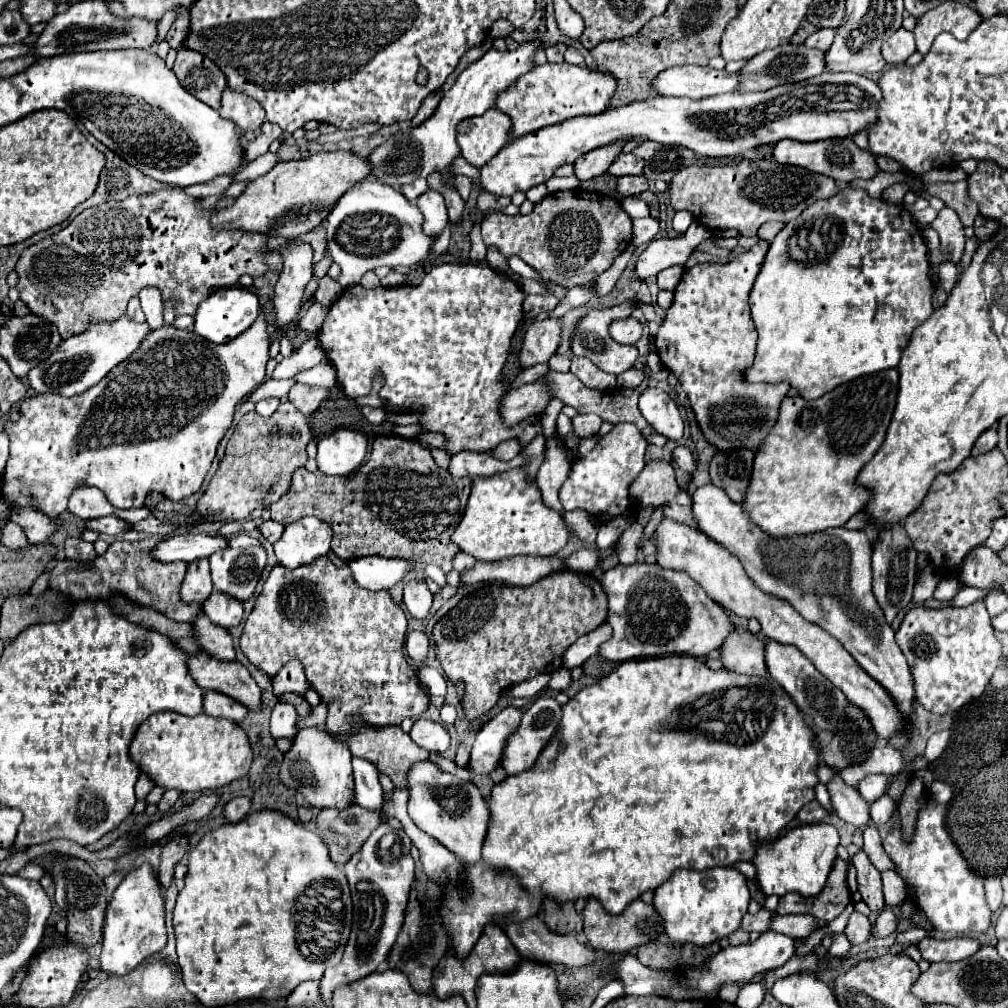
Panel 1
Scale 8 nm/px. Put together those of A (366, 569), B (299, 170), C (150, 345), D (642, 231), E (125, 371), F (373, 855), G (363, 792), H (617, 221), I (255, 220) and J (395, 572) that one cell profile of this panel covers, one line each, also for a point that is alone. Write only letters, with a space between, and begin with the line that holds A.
A J
B I
C E
D
F
G
H

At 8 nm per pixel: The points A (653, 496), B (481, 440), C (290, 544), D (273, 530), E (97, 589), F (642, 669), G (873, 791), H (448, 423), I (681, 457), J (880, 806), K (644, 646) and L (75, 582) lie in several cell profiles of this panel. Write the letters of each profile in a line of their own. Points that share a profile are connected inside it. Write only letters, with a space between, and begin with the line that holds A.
A
B H
C
D
E L
F
G
I
J
K

